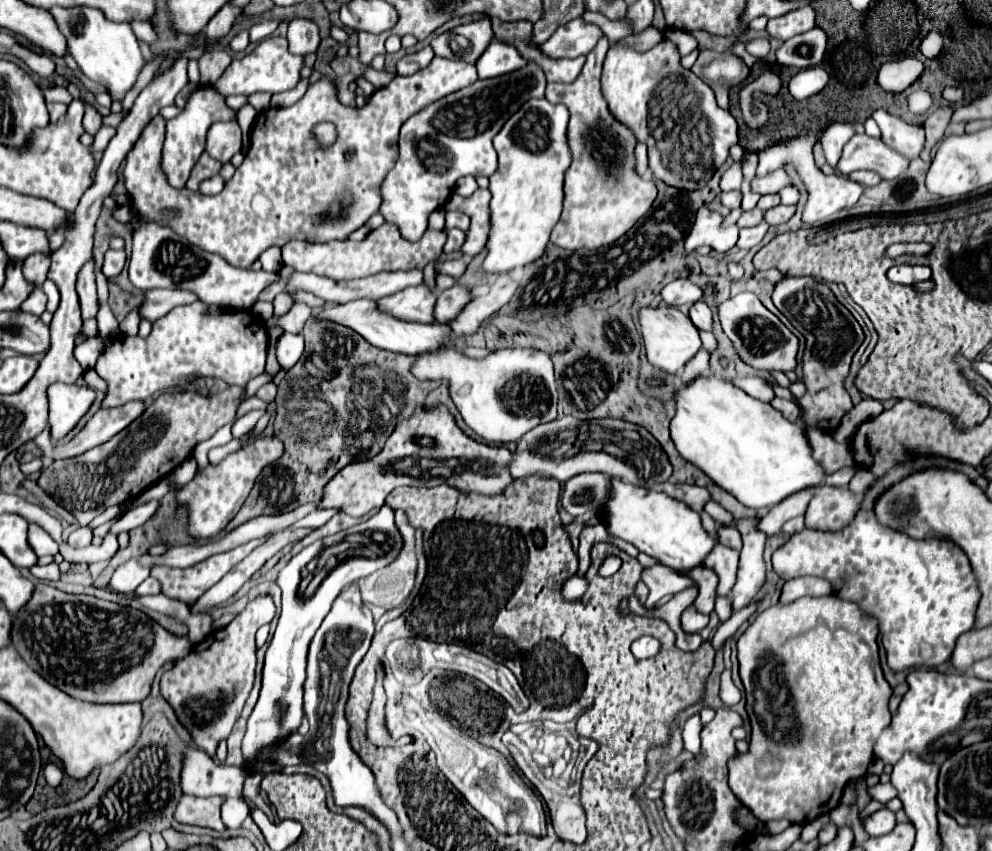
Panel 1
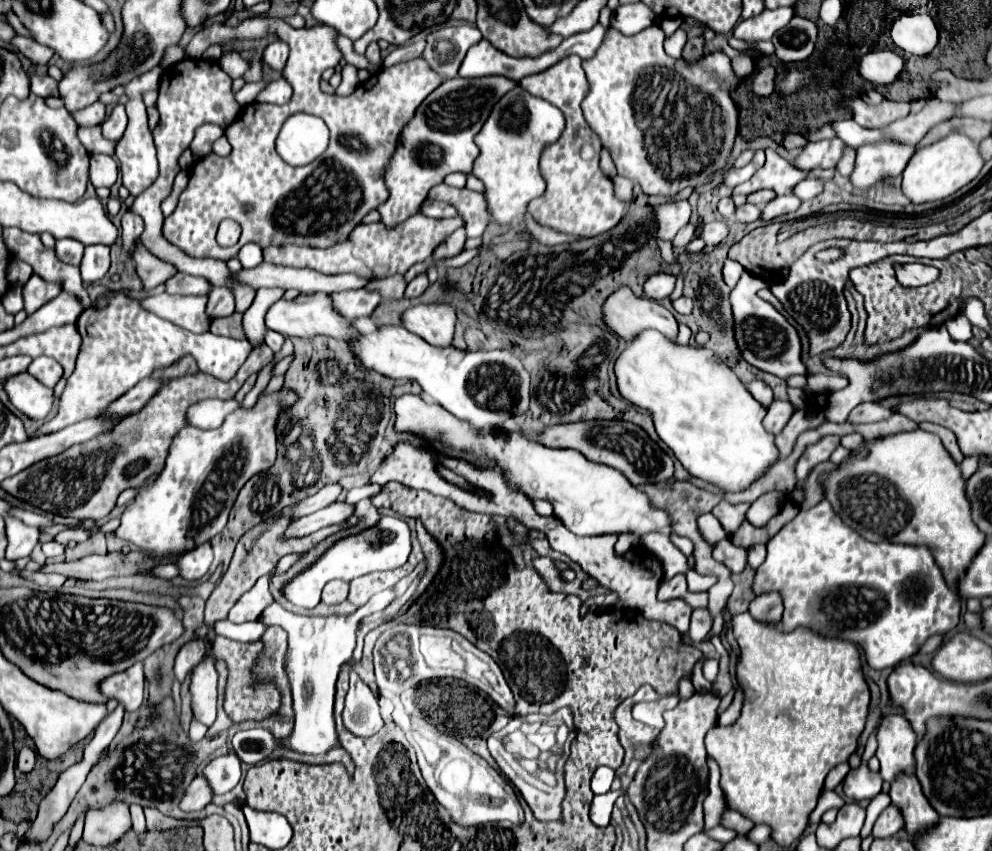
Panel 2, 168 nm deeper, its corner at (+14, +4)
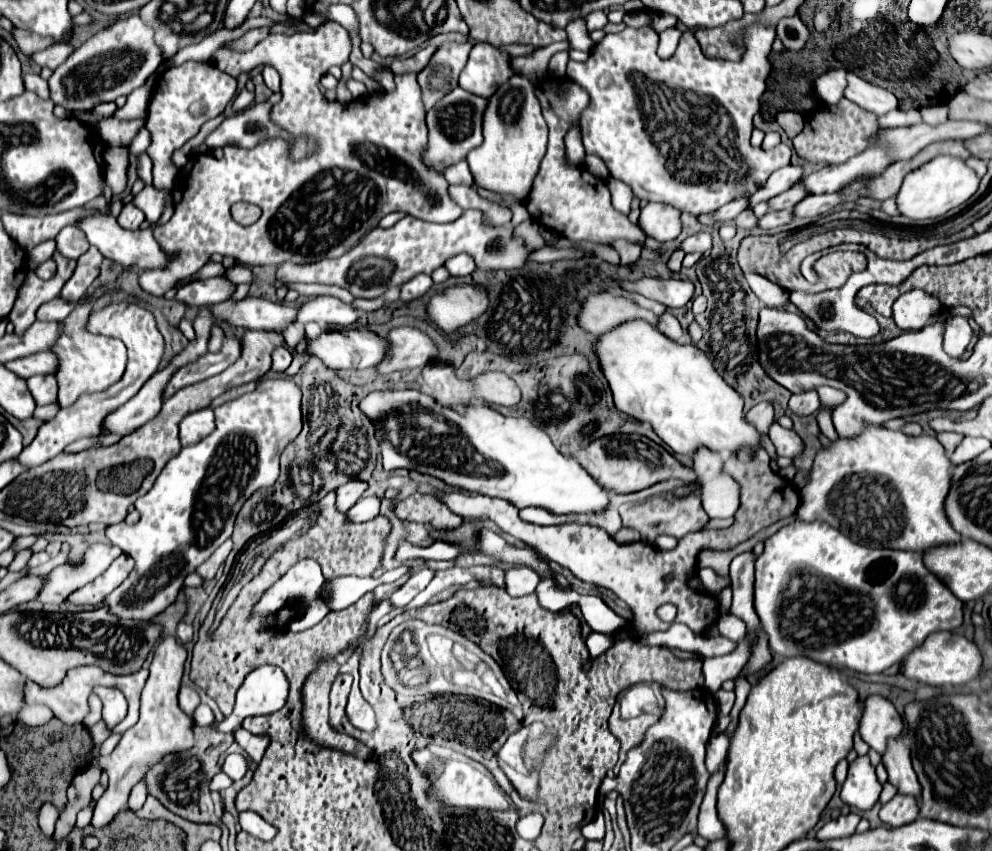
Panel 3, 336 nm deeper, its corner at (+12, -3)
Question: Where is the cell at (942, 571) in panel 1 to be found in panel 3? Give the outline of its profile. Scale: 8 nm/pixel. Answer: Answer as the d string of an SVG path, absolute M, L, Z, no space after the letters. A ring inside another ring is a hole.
M796 520L784 528L780 528L774 536L770 536L766 540L764 552L758 556L756 560L756 594L754 594L754 606L756 612L760 616L760 624L764 628L764 632L768 634L768 642L770 648L784 656L784 658L794 658L794 656L806 656L812 658L814 662L832 666L832 668L850 668L856 672L864 672L864 674L880 674L886 668L898 664L904 656L908 656L916 646L920 646L928 634L932 632L940 632L940 630L954 630L962 624L962 602L946 588L946 584L942 584L932 572L926 570L926 566L922 564L922 554L918 552L902 552L902 550L874 550L874 548L866 548L860 546L856 542L852 542L850 538L842 536L836 528L832 528L826 522L802 522Z

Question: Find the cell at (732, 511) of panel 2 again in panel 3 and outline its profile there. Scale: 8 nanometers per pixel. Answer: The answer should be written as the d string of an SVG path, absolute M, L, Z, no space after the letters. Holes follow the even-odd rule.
M700 446L692 460L692 468L702 482L700 500L708 518L732 518L740 506L740 484L722 472L722 454Z

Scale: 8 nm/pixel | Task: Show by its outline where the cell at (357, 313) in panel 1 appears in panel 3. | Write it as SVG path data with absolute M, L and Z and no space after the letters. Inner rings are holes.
M246 296L244 300L226 300L206 308L214 314L216 320L228 322L232 326L252 330L280 330L280 332L298 314L298 308L294 306L252 296Z

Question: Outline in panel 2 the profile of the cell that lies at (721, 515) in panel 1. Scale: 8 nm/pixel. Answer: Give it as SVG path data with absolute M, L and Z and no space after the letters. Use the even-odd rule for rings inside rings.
M712 513L700 515L700 517L698 517L698 525L700 525L700 531L704 533L706 541L710 541L712 545L714 545L716 541L720 541L720 537L726 535L724 529L722 529L722 525L718 523L718 519L716 519Z

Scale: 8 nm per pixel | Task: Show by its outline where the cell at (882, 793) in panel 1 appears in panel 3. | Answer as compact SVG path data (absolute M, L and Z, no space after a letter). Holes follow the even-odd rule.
M858 756L854 762L850 762L848 778L842 784L840 798L858 810L870 810L882 792L882 784L878 782L874 774L874 766L870 764L868 756Z

